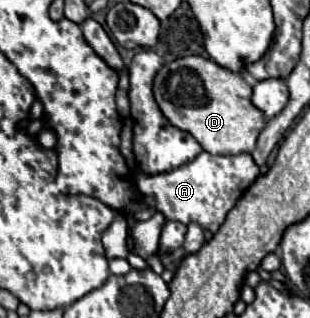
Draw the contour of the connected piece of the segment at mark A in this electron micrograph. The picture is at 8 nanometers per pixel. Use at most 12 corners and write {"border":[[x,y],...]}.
{"border":[[250,153],[138,173],[154,211],[216,233],[260,177]]}

